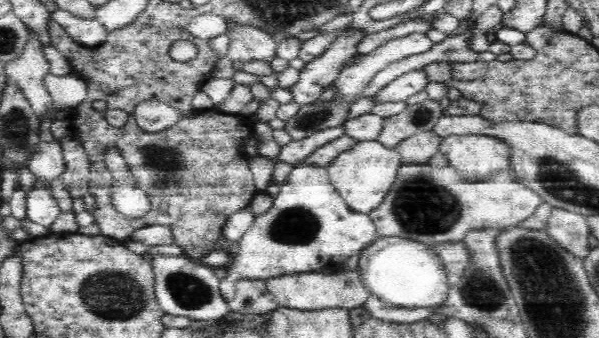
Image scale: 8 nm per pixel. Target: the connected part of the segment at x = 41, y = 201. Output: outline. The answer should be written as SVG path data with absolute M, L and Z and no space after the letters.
M33 172L36 177L33 188L29 190L26 199L26 214L31 222L37 222L45 227L50 227L56 218L61 214L60 201L53 197L52 182L49 178L37 177L37 174Z

